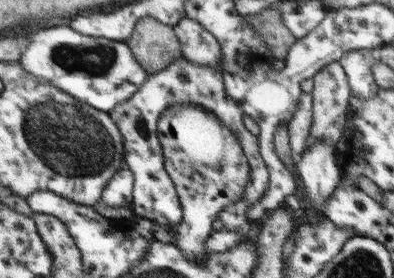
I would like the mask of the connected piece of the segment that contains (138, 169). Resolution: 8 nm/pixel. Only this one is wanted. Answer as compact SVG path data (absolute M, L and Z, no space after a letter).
M183 56L172 61L164 69L148 74L130 99L126 99L110 111L112 121L119 125L119 133L123 137L123 161L133 177L130 209L134 216L150 219L160 225L175 225L181 220L181 207L174 184L164 171L162 149L156 139L156 124L161 112L167 107L185 101L214 113L232 134L240 137L240 148L246 156L250 176L244 186L244 193L239 197L240 201L236 203L238 225L241 225L237 229L246 234L256 222L246 217L246 209L262 199L261 195L268 185L268 169L258 153L257 137L244 128L243 109L226 95L221 72L205 65L190 63Z

